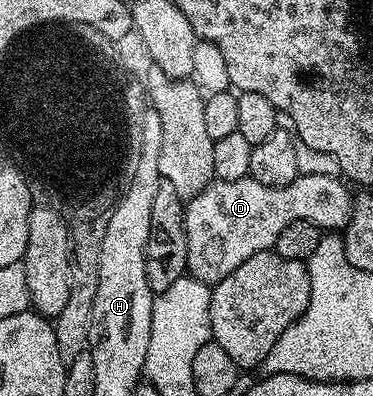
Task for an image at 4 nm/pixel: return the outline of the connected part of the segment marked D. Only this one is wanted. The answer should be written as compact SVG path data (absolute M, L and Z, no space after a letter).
M301 174L292 183L284 187L268 187L255 177L249 176L235 181L210 182L204 191L189 198L184 205L184 220L186 223L186 239L188 255L186 268L189 276L211 287L217 285L220 279L232 275L244 259L252 259L252 255L273 250L276 239L280 239L280 231L288 227L288 223L307 221L323 231L341 231L348 223L348 215L352 211L352 193L345 180L328 175Z

